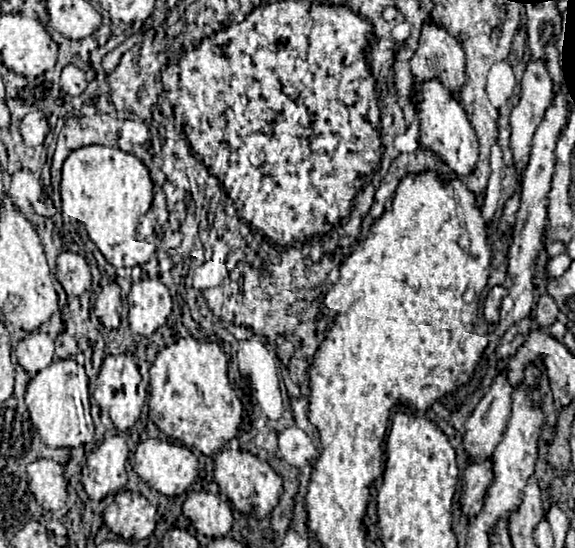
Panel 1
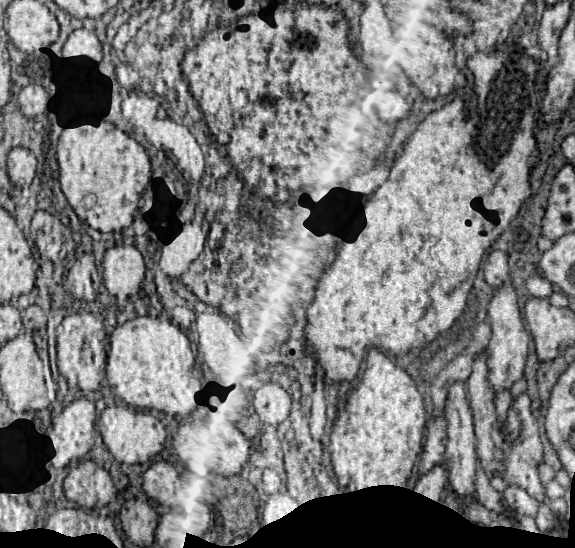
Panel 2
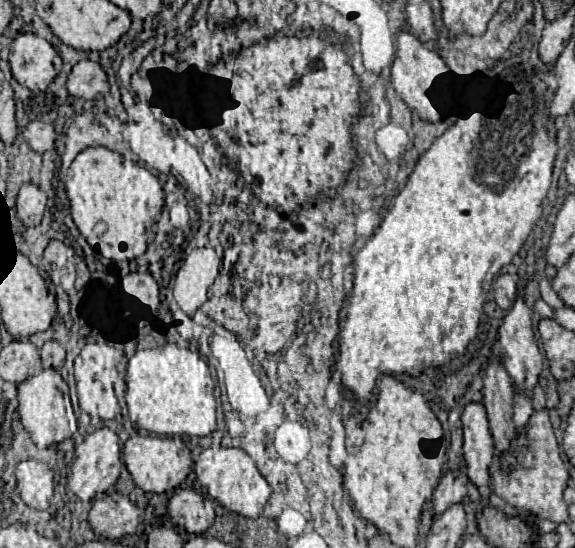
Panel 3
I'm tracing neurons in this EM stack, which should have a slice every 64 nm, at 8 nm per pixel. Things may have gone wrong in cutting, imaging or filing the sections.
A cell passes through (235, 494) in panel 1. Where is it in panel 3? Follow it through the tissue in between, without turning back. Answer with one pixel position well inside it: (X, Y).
(229, 475)

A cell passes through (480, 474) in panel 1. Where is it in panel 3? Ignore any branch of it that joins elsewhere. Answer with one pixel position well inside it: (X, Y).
(450, 527)

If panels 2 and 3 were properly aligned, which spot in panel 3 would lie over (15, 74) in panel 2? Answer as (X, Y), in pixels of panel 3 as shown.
(21, 109)

